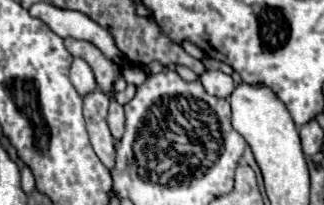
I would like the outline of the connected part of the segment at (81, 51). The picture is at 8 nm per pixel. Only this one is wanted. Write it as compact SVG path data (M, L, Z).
M67 37L65 39L65 47L67 47L67 51L73 57L81 57L81 59L85 59L89 63L89 67L93 69L97 87L107 97L115 99L121 105L125 105L127 101L131 101L131 97L135 97L135 89L137 87L131 87L131 91L119 91L119 93L115 91L115 87L113 87L113 81L115 81L115 65L95 45L91 45L89 41L79 41L79 39Z

